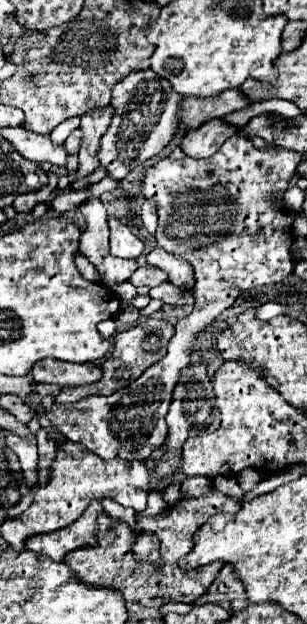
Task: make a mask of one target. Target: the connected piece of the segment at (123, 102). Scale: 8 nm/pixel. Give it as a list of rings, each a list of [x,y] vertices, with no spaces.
[[[152,69],[132,71],[112,89],[114,117],[100,139],[98,165],[112,179],[124,179],[134,167],[158,155],[178,129],[182,113],[182,95],[178,95],[168,79],[158,77]]]

